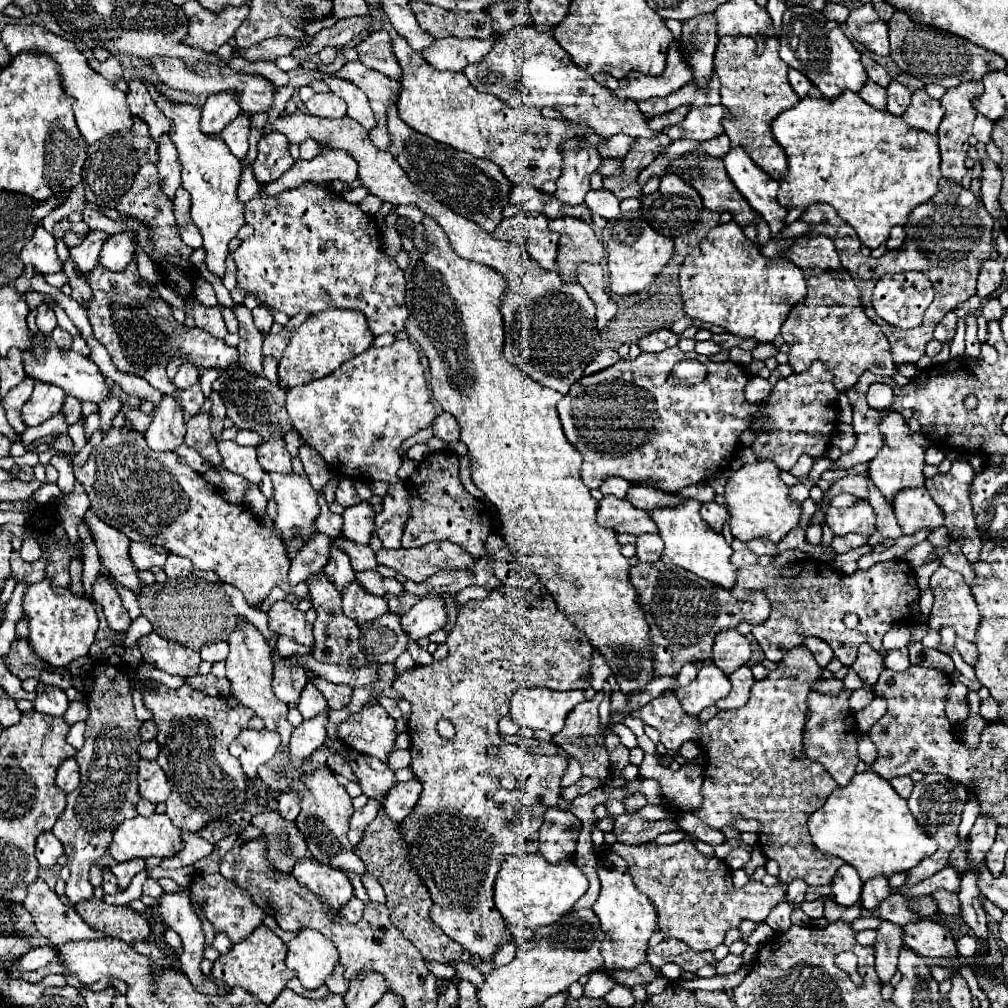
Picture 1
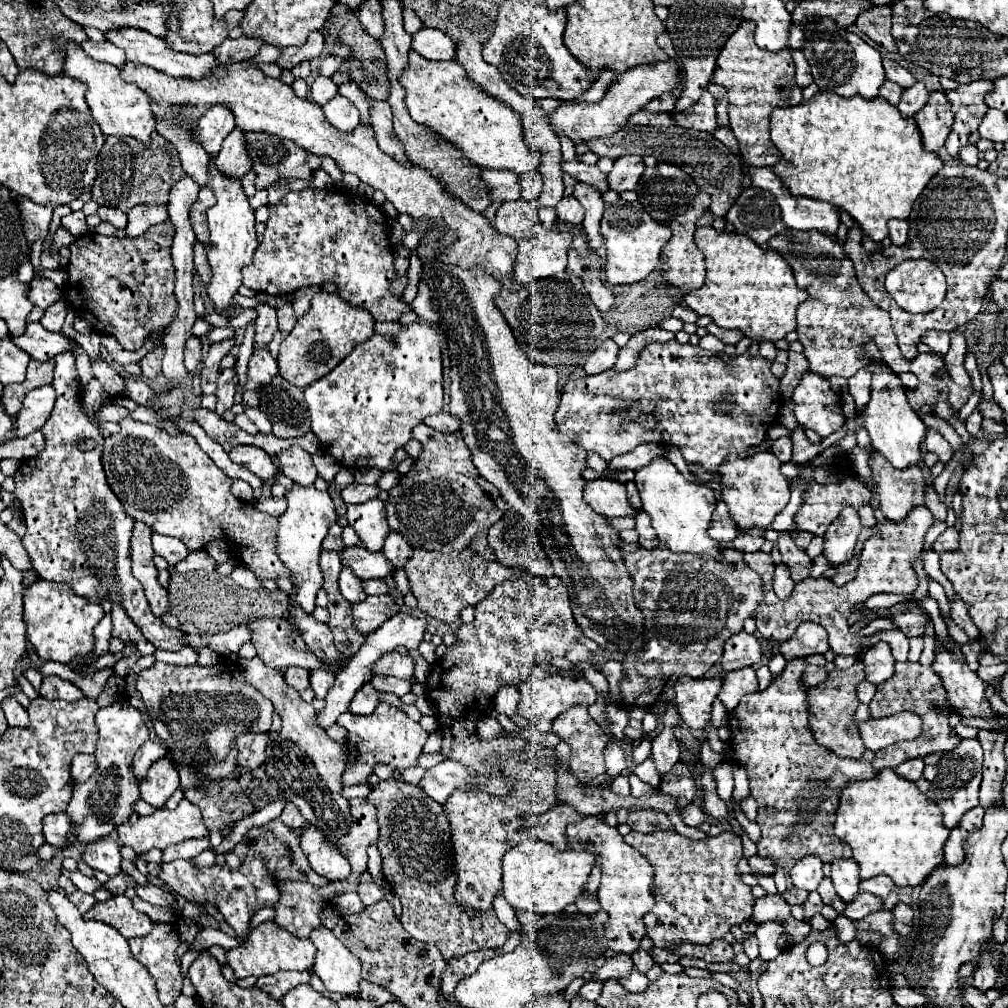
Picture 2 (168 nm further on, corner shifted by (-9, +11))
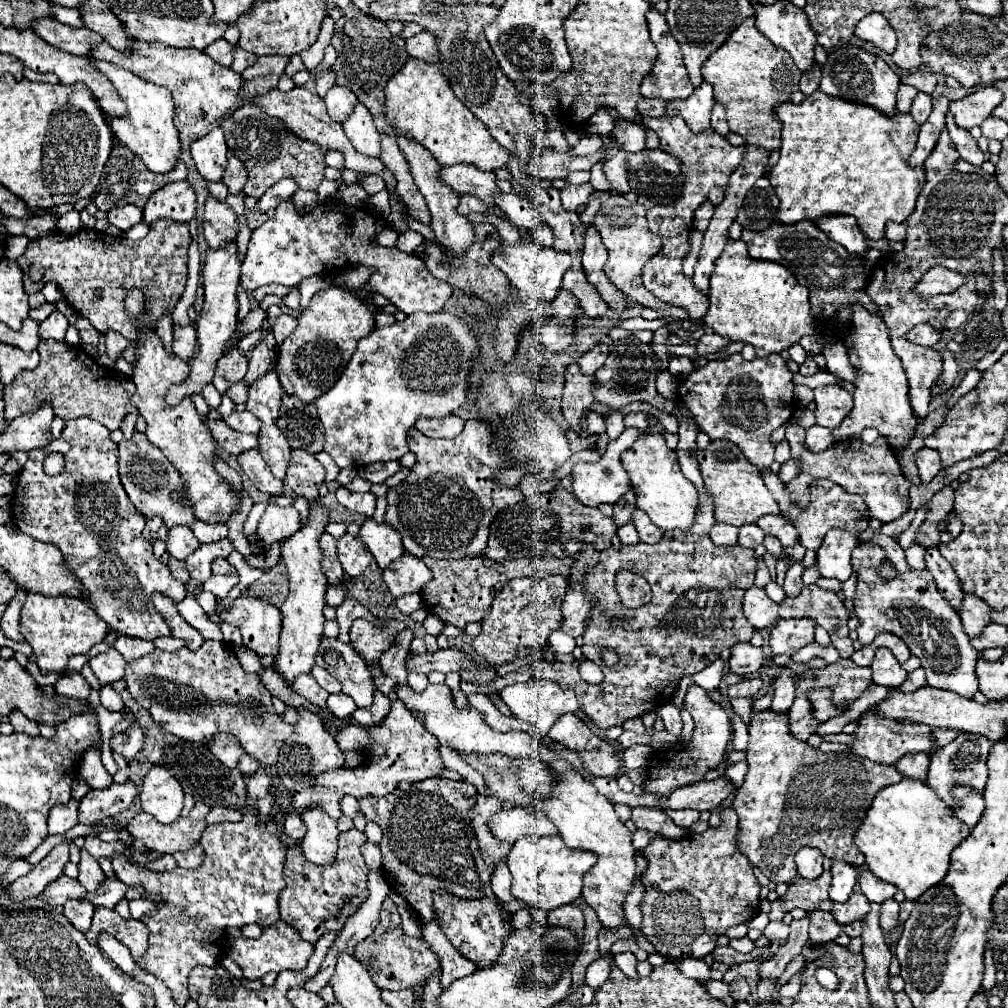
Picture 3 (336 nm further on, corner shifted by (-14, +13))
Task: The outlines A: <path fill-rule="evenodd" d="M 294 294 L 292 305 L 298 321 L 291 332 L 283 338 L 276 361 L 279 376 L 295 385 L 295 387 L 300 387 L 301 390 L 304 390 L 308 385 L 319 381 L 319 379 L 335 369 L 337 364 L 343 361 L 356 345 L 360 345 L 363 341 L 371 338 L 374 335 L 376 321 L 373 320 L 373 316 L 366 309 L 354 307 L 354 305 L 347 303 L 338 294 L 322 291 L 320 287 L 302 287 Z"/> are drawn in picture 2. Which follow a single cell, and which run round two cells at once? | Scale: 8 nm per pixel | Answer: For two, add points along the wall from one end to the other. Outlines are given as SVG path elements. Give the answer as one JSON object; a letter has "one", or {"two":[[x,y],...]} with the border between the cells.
{"A":{"two":[[320,291],[310,299],[310,305],[298,318]]}}

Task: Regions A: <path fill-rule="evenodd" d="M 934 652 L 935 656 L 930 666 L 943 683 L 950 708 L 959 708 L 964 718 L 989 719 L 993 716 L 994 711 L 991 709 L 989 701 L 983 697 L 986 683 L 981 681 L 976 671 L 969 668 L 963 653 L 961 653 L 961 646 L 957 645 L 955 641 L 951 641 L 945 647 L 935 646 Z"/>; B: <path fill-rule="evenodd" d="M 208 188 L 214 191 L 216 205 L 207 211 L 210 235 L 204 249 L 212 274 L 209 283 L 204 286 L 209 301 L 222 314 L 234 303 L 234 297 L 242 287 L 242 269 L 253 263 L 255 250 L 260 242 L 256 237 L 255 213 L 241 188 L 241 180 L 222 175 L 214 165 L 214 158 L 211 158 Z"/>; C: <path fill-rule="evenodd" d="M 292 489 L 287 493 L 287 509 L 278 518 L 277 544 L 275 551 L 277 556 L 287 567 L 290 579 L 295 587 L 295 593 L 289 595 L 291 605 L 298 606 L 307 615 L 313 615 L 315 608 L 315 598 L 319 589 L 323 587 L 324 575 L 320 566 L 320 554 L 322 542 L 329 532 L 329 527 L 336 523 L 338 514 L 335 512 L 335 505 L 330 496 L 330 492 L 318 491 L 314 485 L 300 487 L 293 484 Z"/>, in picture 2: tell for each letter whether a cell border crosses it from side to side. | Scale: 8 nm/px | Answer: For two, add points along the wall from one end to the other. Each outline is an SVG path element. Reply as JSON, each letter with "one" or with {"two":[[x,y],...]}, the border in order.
{"A":"one","B":"one","C":"one"}

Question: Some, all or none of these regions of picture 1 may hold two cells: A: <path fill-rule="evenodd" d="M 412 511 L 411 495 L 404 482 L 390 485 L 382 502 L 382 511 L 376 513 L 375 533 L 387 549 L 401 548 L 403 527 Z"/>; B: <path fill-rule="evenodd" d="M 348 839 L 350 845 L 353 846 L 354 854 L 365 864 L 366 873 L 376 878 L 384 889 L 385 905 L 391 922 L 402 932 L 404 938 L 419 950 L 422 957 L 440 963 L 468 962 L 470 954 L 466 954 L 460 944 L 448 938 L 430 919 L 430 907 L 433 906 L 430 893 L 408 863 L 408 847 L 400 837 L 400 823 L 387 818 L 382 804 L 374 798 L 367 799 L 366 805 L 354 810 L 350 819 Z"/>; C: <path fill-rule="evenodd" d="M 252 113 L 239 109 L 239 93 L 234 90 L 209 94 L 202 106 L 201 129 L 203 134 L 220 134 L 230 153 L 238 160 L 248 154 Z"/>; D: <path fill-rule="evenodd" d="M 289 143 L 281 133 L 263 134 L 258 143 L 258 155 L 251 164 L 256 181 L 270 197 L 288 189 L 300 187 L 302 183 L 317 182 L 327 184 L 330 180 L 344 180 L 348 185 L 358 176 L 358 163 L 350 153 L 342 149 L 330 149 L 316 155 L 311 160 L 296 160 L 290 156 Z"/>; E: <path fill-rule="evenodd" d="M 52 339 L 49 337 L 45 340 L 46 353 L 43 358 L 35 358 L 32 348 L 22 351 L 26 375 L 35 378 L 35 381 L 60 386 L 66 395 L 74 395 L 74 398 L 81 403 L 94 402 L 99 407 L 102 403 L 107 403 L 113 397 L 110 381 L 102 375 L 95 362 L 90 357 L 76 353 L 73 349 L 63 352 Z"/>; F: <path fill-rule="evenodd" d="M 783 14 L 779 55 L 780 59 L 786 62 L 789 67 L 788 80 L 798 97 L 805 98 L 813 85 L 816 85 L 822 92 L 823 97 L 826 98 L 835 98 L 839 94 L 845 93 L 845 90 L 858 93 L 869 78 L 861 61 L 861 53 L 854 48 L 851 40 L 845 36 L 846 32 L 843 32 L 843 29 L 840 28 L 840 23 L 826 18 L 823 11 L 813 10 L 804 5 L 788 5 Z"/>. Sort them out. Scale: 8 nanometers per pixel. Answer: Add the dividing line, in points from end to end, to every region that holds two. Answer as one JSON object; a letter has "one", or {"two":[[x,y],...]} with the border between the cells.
{"A":"one","B":{"two":[[381,808],[376,817],[362,831],[359,842],[353,846]]},"C":{"two":[[240,110],[237,116],[221,133]]},"D":{"two":[[294,164],[279,177],[266,182],[262,186]]},"E":"one","F":{"two":[[789,68],[794,67],[798,69],[813,84]]}}

